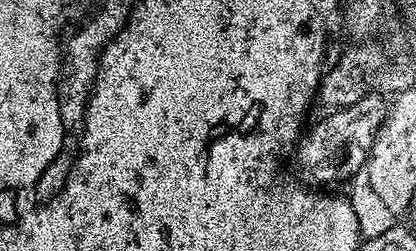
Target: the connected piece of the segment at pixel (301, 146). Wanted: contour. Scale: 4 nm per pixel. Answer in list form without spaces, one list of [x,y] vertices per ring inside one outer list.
[[[370,94],[359,99],[354,105],[325,114],[295,145],[297,168],[305,179],[302,181],[309,186],[329,186],[325,184],[337,184],[340,180],[351,179],[357,171],[360,173],[368,162],[373,140],[385,120],[386,113],[387,100]]]

